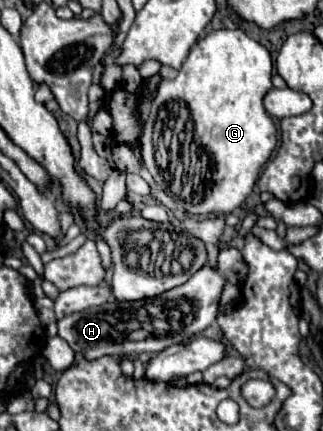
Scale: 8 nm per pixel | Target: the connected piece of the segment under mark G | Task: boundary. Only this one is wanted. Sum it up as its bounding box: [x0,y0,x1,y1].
[139,28,277,216]

